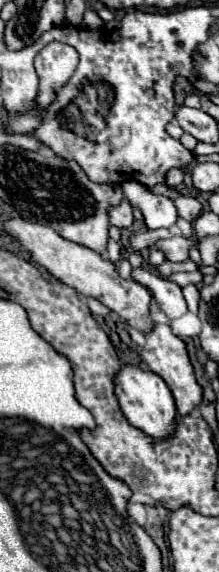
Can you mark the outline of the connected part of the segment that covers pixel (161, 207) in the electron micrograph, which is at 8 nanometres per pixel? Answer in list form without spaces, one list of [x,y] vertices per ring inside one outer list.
[[[126,181],[122,185],[122,191],[124,191],[124,197],[142,211],[146,225],[150,229],[160,229],[160,227],[168,229],[176,223],[178,213],[172,199],[164,195],[154,195],[136,181]]]

